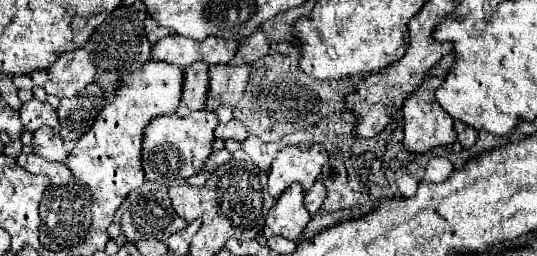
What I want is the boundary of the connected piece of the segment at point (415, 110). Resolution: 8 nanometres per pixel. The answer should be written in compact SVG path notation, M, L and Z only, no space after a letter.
M453 53L445 55L439 61L439 65L435 65L429 71L429 77L425 79L425 83L417 91L413 91L413 95L409 95L403 103L403 119L405 119L403 145L411 153L427 153L433 147L451 145L457 139L457 131L453 129L453 119L449 119L449 115L445 115L445 111L441 111L441 107L437 107L437 101L433 99L437 87L441 87L441 83L445 81L445 75L449 73L449 67L453 67L455 59L457 59L457 55L453 55Z

